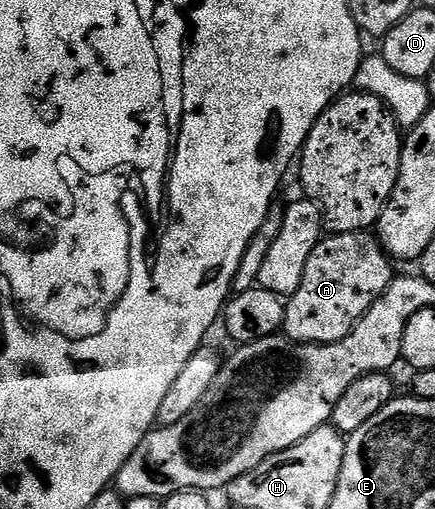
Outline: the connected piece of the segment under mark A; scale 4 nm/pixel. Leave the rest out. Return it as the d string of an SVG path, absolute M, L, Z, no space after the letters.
M329 233L321 237L310 260L306 260L300 290L287 299L283 333L293 342L341 342L392 283L391 265L375 233Z

